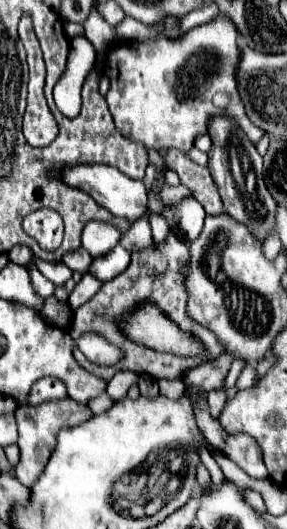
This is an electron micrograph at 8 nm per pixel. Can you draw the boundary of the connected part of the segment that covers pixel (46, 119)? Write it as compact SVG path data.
M24 16L18 26L20 40L28 54L28 66L30 66L30 82L28 82L28 106L23 116L22 132L26 136L28 144L32 147L45 147L58 136L58 122L54 114L50 112L46 98L44 98L44 78L46 78L46 66L42 60L40 44L32 30L32 20Z

